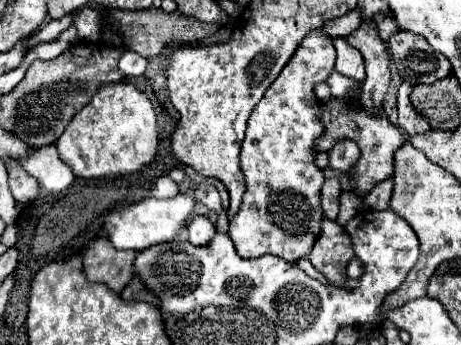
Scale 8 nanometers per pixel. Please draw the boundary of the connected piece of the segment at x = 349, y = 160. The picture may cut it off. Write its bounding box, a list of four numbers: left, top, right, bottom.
[327,140,359,172]

